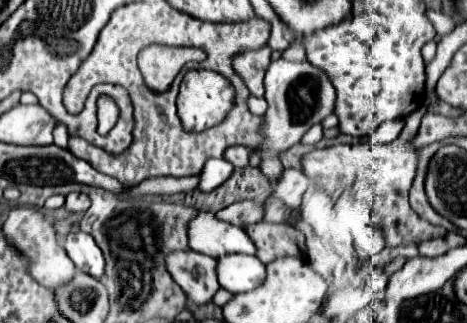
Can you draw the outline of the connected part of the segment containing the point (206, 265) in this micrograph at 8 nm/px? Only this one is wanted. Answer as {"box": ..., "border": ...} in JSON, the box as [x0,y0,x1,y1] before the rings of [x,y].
{"box":[166,251,218,305],"border":[[[172,251],[166,255],[166,269],[172,275],[172,279],[182,287],[182,291],[192,299],[194,303],[202,305],[212,301],[212,295],[218,291],[218,279],[216,279],[216,259],[206,257],[202,253],[194,251]]]}

